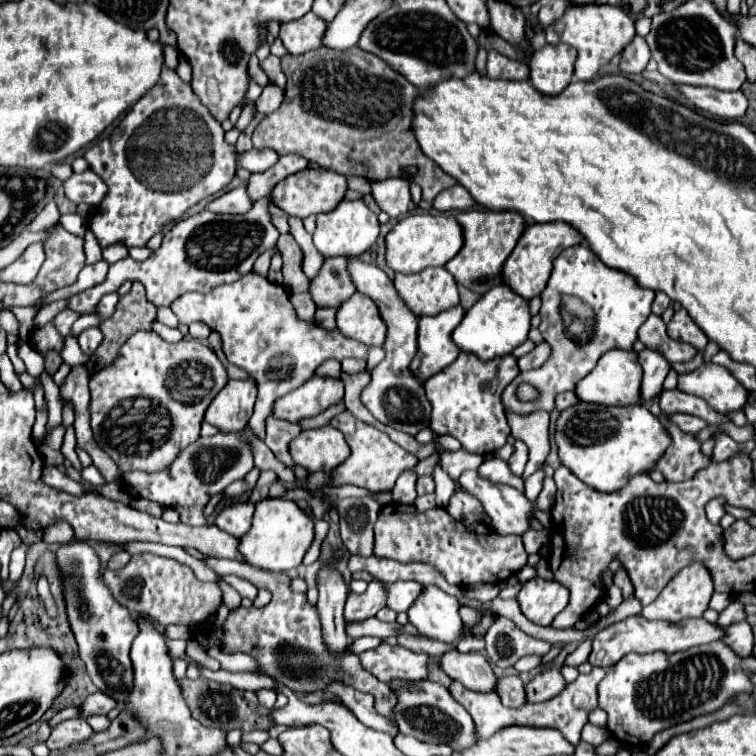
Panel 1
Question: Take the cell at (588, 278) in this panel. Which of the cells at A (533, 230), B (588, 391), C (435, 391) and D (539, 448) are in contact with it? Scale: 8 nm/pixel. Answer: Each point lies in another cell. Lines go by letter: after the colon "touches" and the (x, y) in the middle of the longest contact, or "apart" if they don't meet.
A: touches (553, 263)
B: touches (598, 360)
C: touches (504, 390)
D: touches (528, 412)

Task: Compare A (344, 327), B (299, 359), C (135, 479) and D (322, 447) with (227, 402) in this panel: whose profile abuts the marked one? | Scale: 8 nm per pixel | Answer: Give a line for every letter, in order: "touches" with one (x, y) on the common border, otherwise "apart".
A: apart
B: touches (255, 398)
C: touches (233, 431)
D: apart

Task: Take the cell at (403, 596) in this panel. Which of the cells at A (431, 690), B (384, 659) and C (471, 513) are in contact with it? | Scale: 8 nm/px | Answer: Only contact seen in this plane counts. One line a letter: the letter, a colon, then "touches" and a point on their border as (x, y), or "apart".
A: apart
B: apart
C: apart

